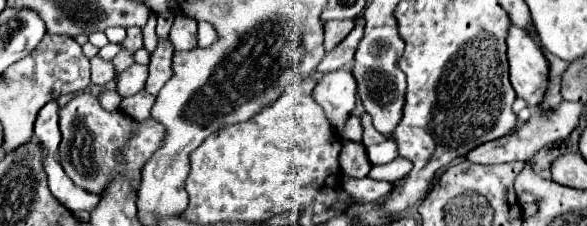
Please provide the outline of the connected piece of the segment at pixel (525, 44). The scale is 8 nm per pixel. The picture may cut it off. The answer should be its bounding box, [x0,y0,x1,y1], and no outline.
[507,24,549,108]

